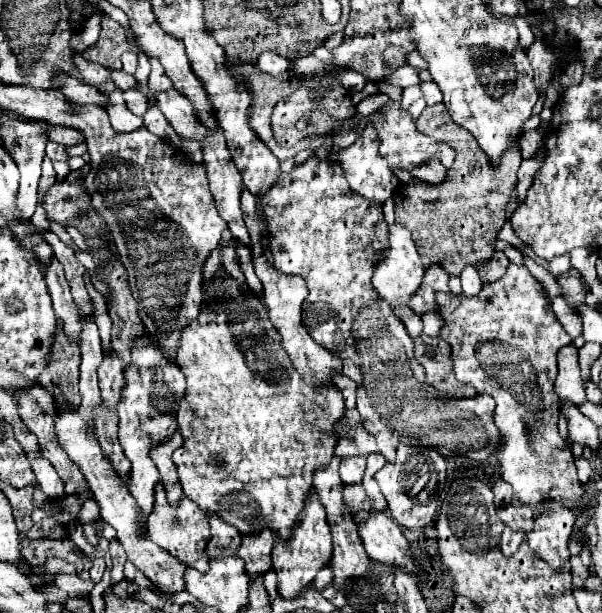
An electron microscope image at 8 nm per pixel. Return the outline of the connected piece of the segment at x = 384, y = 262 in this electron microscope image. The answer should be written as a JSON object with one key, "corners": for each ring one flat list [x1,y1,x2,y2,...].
{"corners":[[395,221,393,225,389,225,387,247,385,251,381,251,381,257,377,259,377,267,373,273,373,287,383,299,387,299,391,305,397,305,397,303,409,303,409,297,417,291,421,279,423,279,423,263,421,257,417,255,409,229,401,227,401,223]]}

